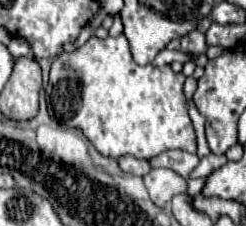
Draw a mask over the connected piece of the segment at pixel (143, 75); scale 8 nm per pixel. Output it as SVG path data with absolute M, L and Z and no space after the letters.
M93 36L75 52L59 54L51 64L49 84L51 84L49 100L51 100L53 118L59 124L79 128L85 134L85 138L95 146L95 150L103 156L117 158L129 154L141 160L151 160L153 156L173 148L185 152L197 150L195 132L193 132L191 118L187 114L187 100L183 94L185 76L175 74L171 66L161 66L161 68L153 64L139 66L131 56L125 36L117 36L117 38L107 36L103 40Z

